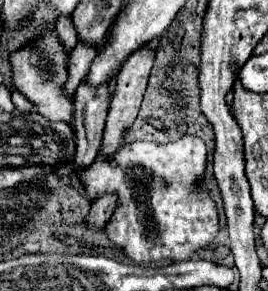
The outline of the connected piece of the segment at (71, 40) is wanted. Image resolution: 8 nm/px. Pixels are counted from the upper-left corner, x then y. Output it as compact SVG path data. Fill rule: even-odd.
M59 17L56 22L56 30L65 50L71 53L78 41L71 17Z

